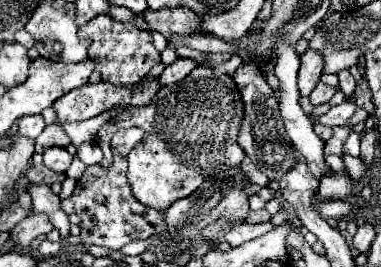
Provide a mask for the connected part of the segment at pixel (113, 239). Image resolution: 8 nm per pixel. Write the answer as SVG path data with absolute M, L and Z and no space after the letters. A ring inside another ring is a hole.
M129 128L129 130L115 132L113 166L107 170L101 166L87 166L83 176L77 180L71 200L75 204L75 214L81 218L79 238L83 246L103 246L103 248L119 250L131 240L139 240L139 238L145 240L153 234L165 232L163 212L157 208L139 204L139 200L131 194L131 186L127 180L127 154L141 138L143 138L141 128Z

